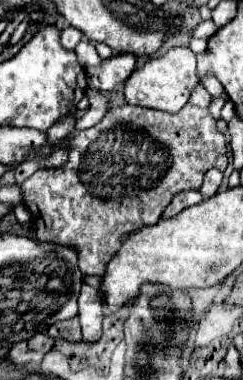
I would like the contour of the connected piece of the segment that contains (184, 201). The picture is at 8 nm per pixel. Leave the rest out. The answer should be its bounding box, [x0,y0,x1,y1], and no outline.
[162,189,202,217]

